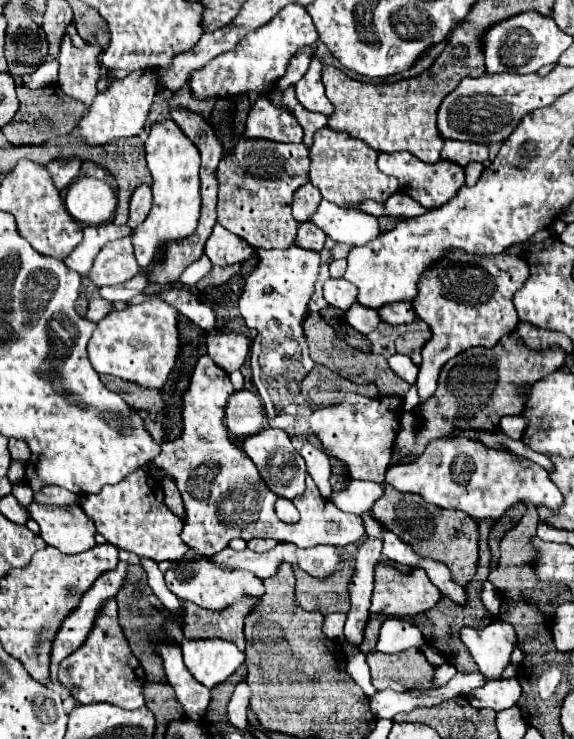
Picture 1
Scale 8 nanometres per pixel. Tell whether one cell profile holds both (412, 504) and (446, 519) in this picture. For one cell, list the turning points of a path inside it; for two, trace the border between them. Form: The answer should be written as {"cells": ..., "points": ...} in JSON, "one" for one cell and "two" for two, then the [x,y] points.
{"cells":"one","points":[[429,515]]}

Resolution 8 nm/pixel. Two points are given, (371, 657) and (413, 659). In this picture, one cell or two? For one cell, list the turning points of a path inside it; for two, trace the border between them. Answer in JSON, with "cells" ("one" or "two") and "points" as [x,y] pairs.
{"cells":"one","points":[[392,667]]}

